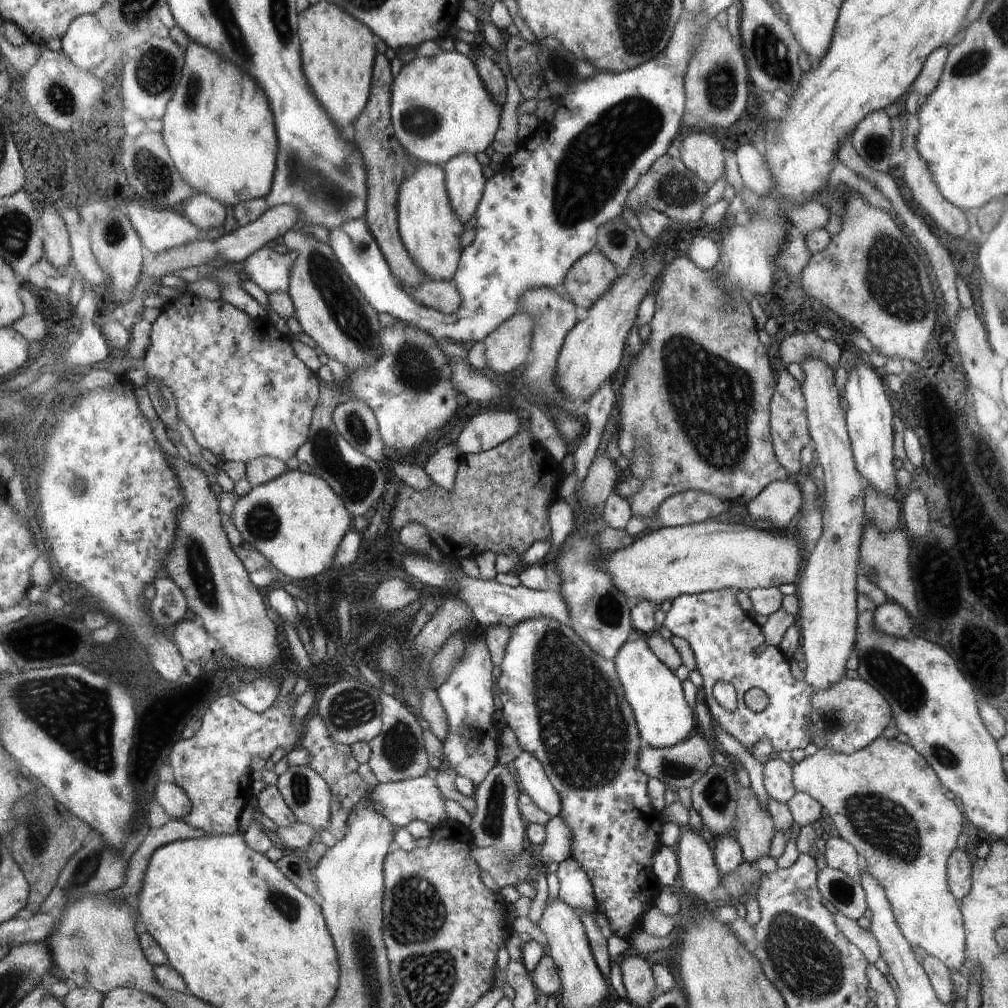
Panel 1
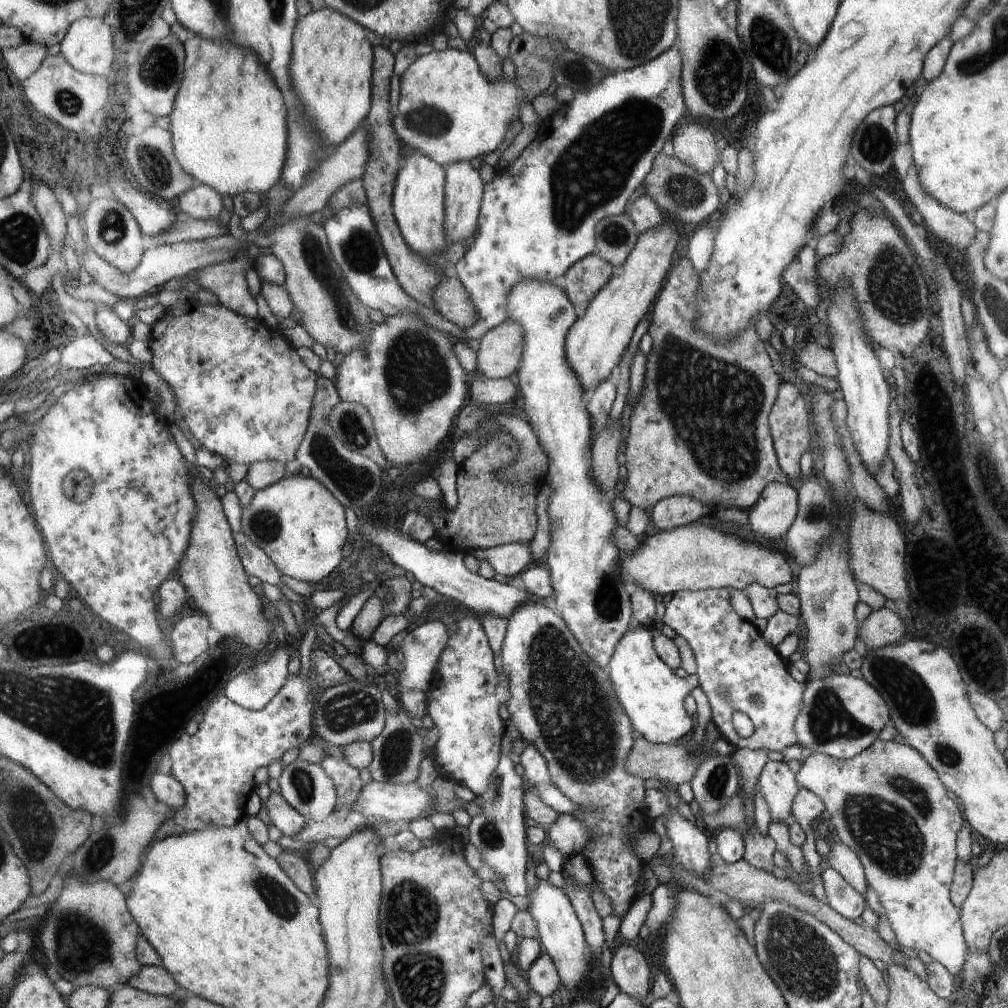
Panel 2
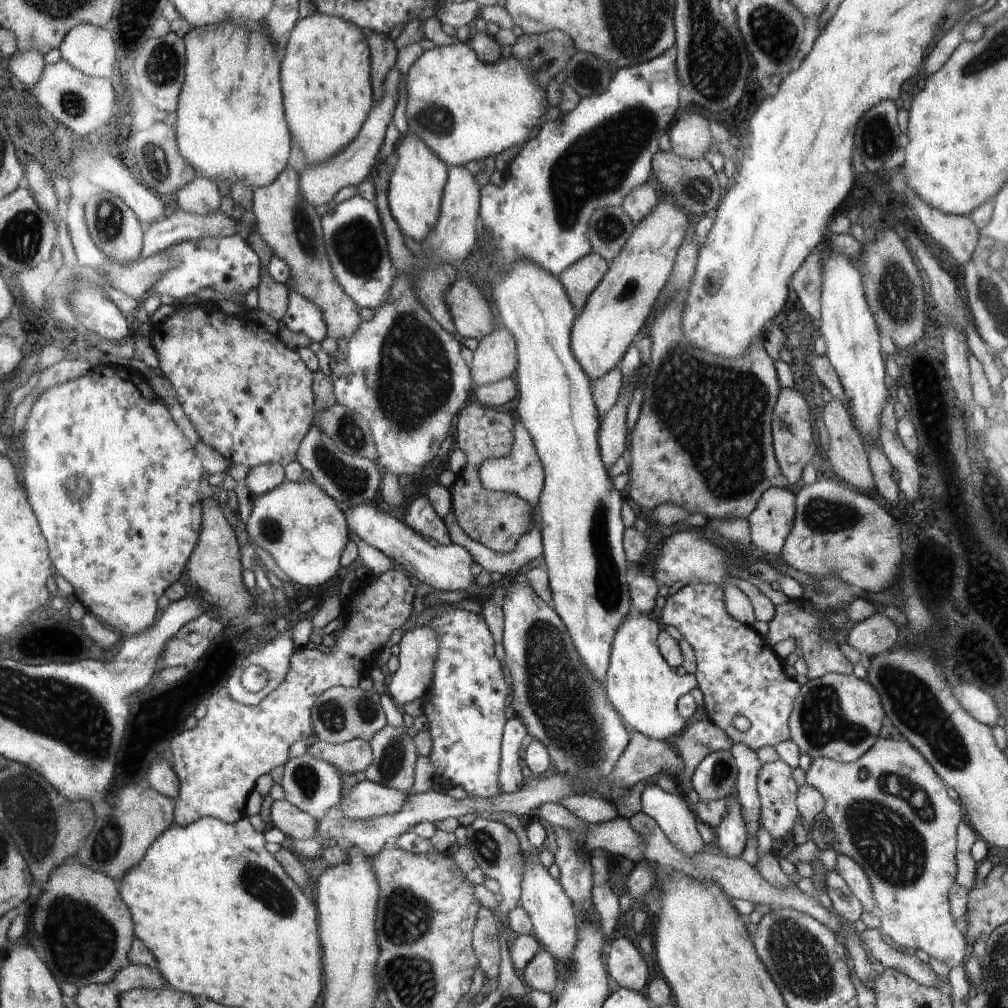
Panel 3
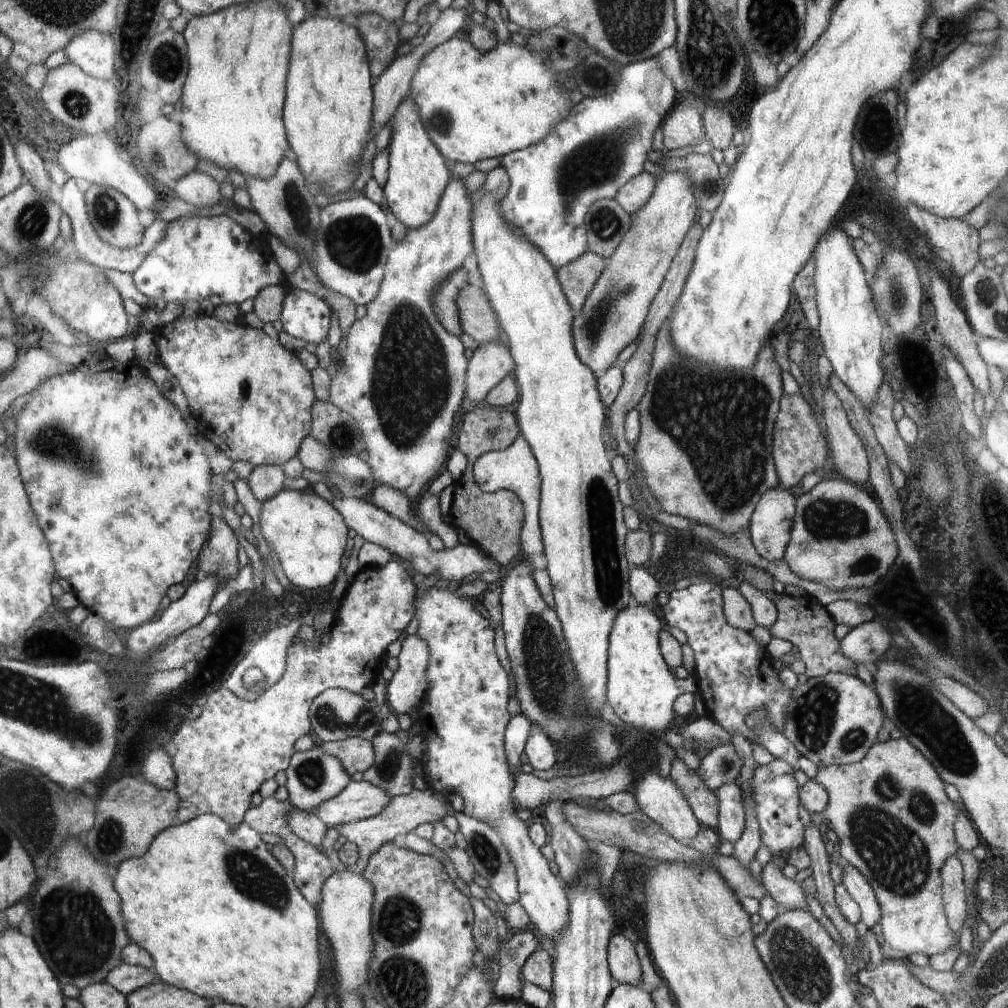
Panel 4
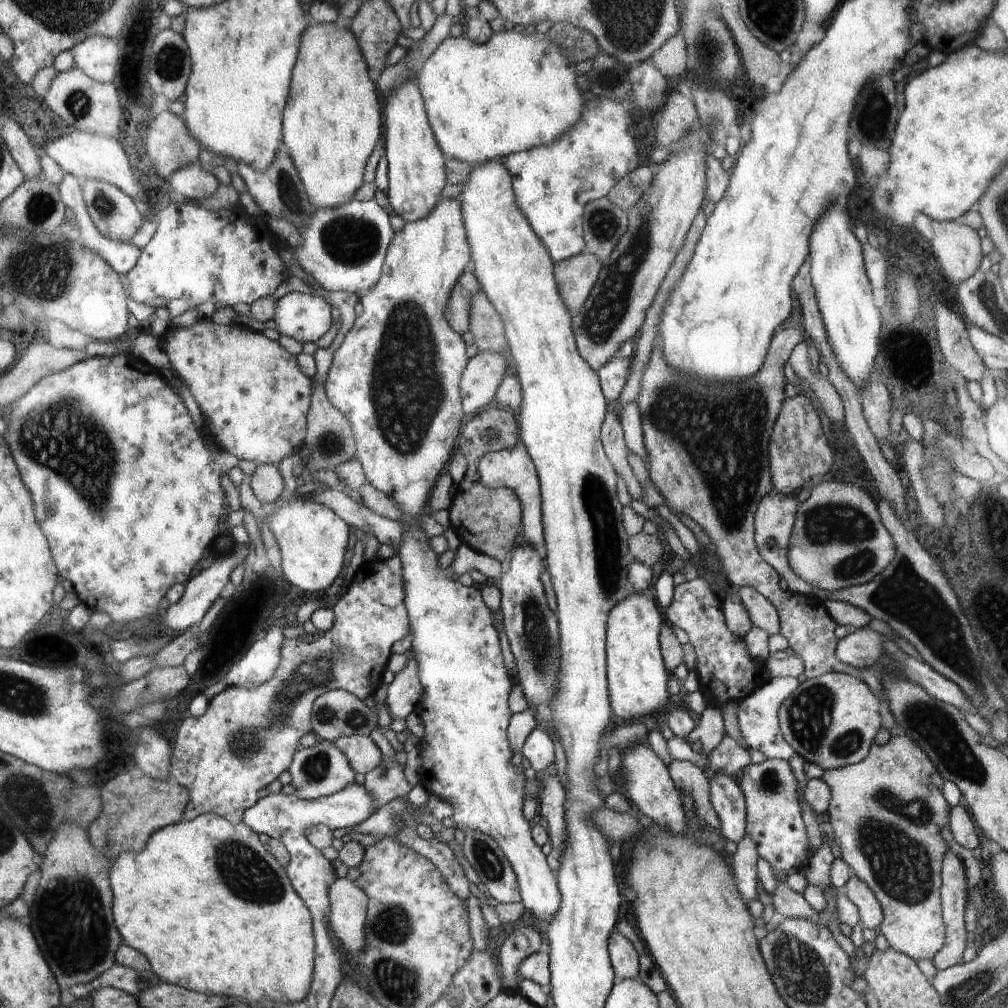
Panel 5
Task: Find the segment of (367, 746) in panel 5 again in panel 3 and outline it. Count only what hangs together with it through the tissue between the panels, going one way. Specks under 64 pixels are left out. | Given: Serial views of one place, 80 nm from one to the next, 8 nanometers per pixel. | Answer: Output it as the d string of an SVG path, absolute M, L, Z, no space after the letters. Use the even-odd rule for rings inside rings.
M312 739L306 753L347 773L355 774L360 770L366 770L373 763L370 743L362 739L352 739L337 745Z

